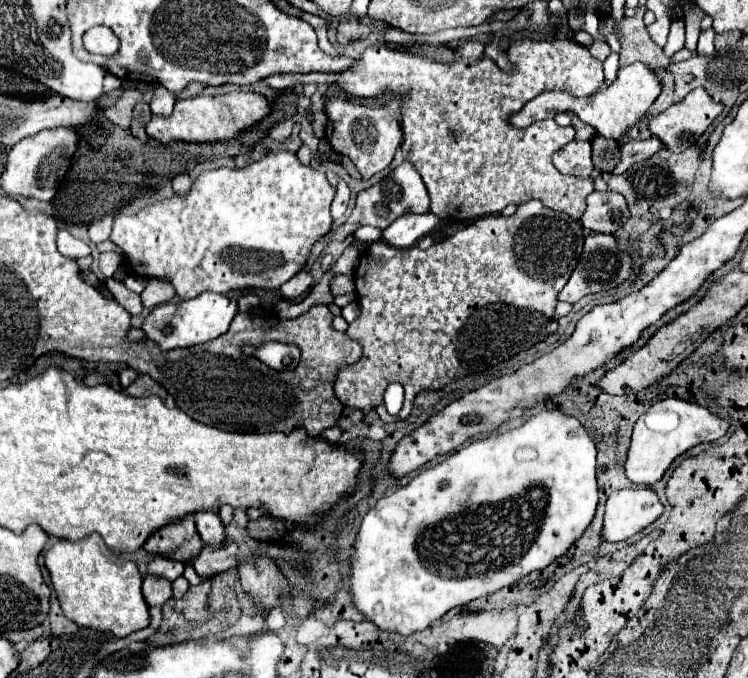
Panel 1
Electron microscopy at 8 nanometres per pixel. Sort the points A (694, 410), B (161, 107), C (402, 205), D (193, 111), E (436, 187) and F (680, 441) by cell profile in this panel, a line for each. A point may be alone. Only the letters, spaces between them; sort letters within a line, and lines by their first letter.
A F
B
C
D
E

